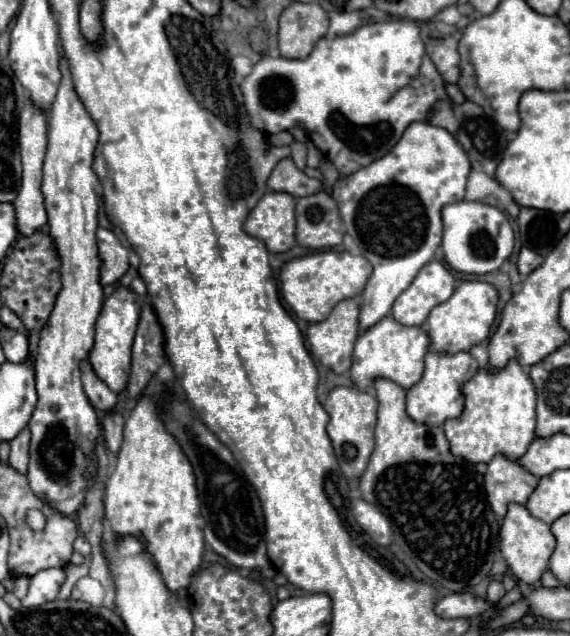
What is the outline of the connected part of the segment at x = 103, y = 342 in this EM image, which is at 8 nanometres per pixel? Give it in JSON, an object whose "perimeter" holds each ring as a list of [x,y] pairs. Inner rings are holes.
{"perimeter":[[[118,288],[110,298],[106,298],[102,312],[96,320],[96,336],[94,336],[94,348],[88,356],[92,370],[100,380],[116,394],[126,390],[128,376],[130,376],[130,358],[132,358],[132,340],[136,336],[136,326],[140,318],[140,296],[134,294],[128,288]]]}

